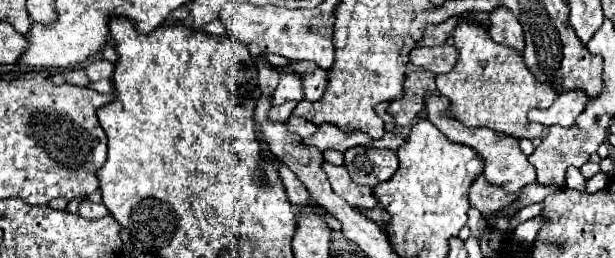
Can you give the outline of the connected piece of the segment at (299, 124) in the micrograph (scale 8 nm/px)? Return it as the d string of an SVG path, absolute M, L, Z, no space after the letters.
M290 116L286 120L286 126L288 126L288 132L292 132L292 134L296 134L300 138L308 138L318 130L318 126L314 126L312 122L308 122L304 118L298 118L298 116Z

